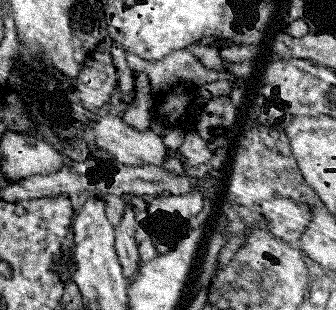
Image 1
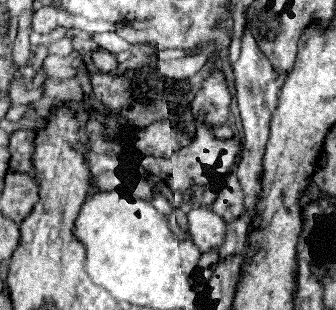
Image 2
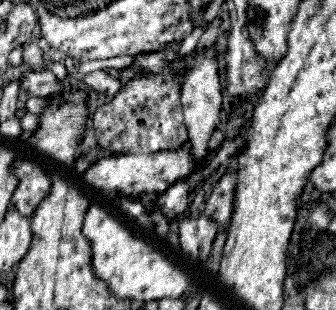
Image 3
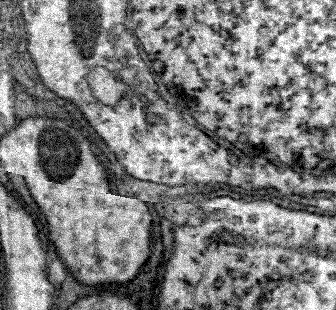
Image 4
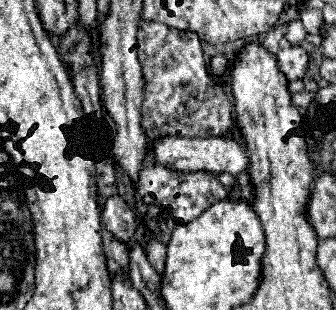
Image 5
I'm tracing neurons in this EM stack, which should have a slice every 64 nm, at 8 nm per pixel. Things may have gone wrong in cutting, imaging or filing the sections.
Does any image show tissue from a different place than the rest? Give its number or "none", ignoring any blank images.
4

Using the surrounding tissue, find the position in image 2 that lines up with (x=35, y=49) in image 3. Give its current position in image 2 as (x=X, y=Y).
(x=43, y=13)

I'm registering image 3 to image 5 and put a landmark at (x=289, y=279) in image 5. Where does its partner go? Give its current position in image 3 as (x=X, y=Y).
(x=55, y=264)

